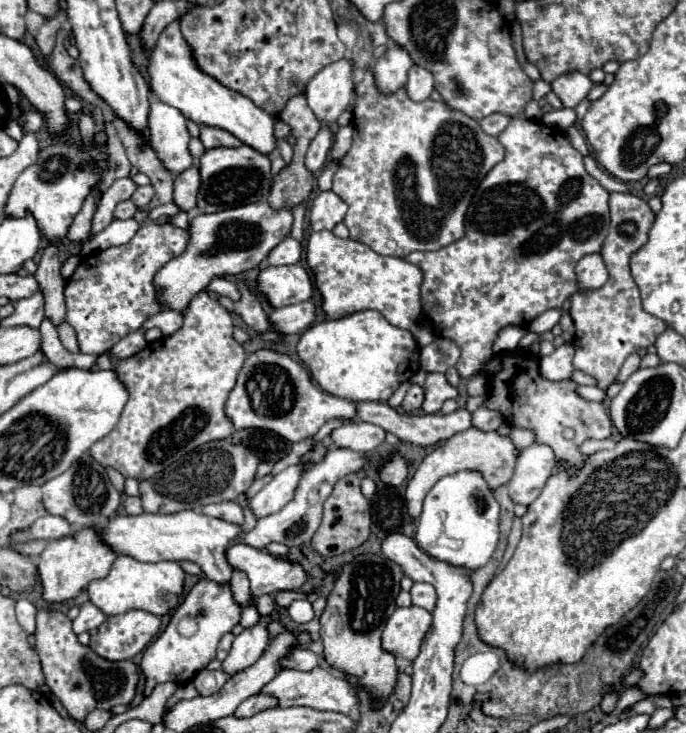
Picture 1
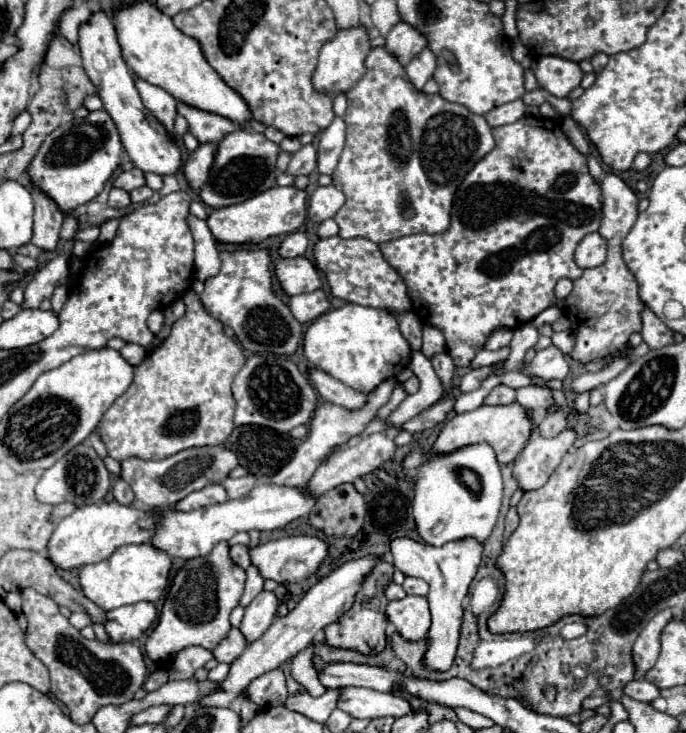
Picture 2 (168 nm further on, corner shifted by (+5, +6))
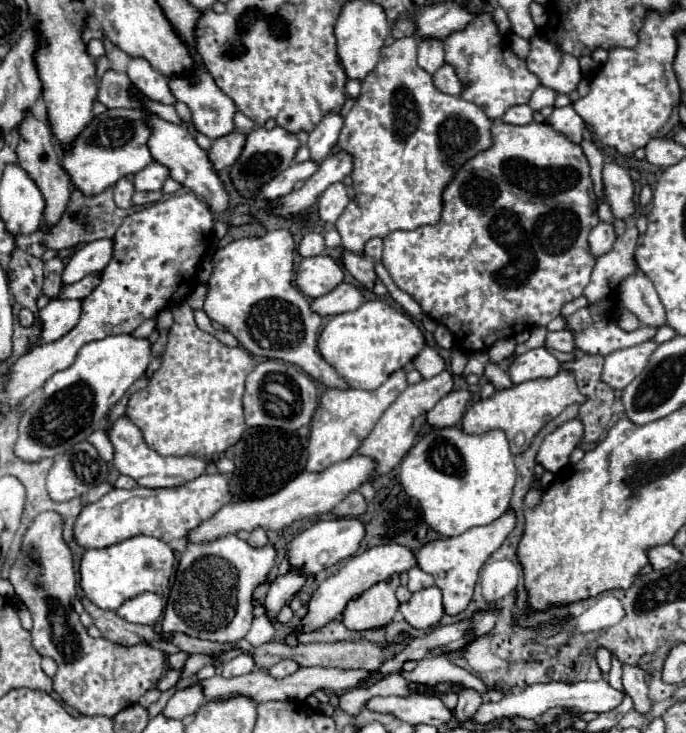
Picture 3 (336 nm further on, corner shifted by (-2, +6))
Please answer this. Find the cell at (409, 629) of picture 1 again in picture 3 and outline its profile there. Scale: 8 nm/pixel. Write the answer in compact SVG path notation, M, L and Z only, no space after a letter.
M436 586L418 590L412 594L412 598L408 602L400 604L400 612L402 612L404 620L418 630L434 628L444 614L442 594Z

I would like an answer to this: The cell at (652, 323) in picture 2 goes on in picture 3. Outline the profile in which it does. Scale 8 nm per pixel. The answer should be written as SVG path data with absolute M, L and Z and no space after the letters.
M638 270L634 276L622 280L618 288L618 304L630 310L642 324L652 328L666 326L666 312L652 282Z

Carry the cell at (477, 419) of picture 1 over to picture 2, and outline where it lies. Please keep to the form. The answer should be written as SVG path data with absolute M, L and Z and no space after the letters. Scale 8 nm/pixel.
M503 384L495 386L485 400L485 404L511 404L511 402L515 402L515 390Z

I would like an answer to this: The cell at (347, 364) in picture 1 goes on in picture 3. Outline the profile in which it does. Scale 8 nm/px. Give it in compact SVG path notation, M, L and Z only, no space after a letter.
M370 300L364 302L358 310L332 316L318 338L318 350L322 358L352 388L360 390L374 390L382 386L392 372L412 362L424 344L424 336L416 322L386 300Z

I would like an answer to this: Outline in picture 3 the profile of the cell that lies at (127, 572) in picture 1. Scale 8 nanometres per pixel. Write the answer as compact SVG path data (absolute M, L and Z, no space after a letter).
M134 536L104 550L86 550L80 564L80 586L96 606L118 610L126 600L144 592L162 594L174 572L174 552L166 542L152 536Z

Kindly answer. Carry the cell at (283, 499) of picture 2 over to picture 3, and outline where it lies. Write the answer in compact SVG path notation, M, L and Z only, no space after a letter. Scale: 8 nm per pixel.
M352 456L344 462L332 464L324 472L312 472L312 474L302 472L294 480L290 480L284 488L280 488L270 496L264 496L258 500L238 500L222 506L214 516L210 516L198 528L188 532L188 542L206 544L206 540L218 540L218 536L238 534L240 530L252 532L254 528L282 530L286 526L292 526L298 520L314 518L330 512L348 492L358 490L360 484L372 480L372 476L374 476L374 460L366 456Z

